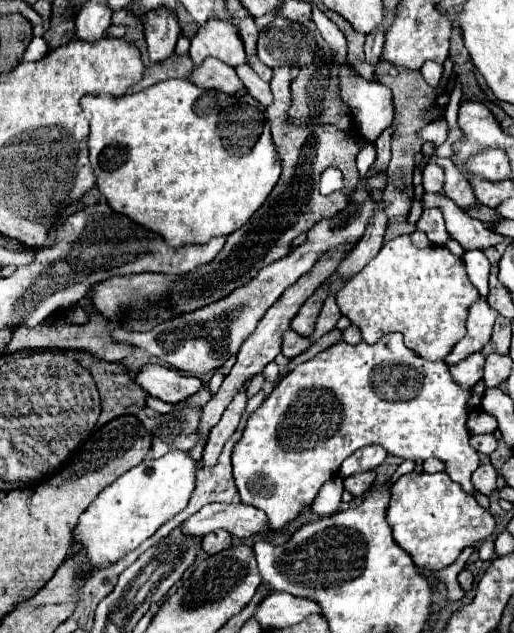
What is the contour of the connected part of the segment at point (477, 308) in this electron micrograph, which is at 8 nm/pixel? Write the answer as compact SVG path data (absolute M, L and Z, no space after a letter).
M479 298L477 302L473 302L469 308L469 318L467 318L467 334L455 344L453 352L445 358L445 362L455 364L467 358L467 354L479 352L491 338L495 318L497 318L497 312L491 310L485 298Z

